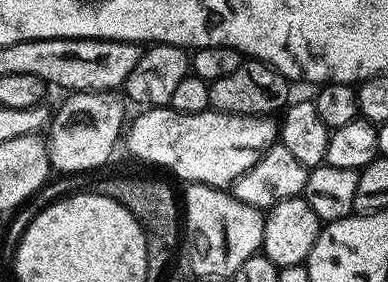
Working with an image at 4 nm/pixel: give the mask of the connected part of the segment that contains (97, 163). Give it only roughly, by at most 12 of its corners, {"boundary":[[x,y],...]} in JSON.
{"boundary":[[113,91],[67,95],[49,125],[57,171],[109,162],[127,123]]}

